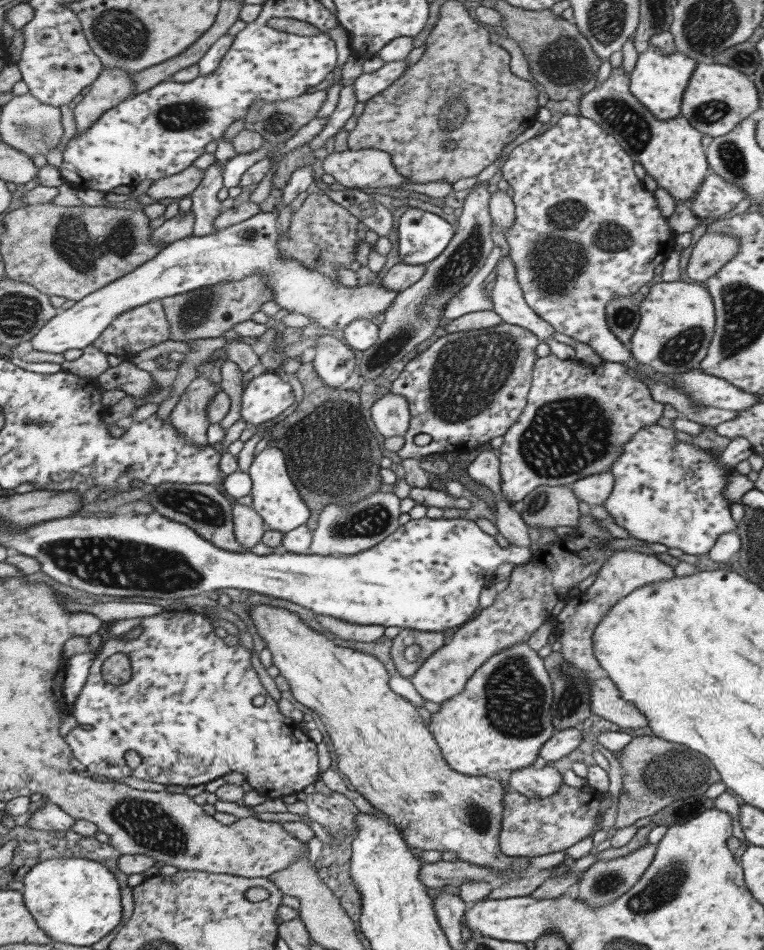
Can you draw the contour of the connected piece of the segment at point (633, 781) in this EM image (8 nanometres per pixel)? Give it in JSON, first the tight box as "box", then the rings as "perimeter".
{"box":[614,733,720,829],"perimeter":[[[652,733],[631,737],[616,760],[625,771],[614,817],[614,827],[617,829],[632,825],[643,816],[654,815],[674,800],[703,795],[713,782],[720,780],[719,773],[706,756],[681,744],[667,742]]]}

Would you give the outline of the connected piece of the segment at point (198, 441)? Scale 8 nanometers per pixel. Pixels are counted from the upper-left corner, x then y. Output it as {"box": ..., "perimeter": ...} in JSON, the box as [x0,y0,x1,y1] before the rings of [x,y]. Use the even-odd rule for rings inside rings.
{"box":[168,375,219,447],"perimeter":[[[215,375],[196,376],[168,414],[168,421],[173,429],[197,447],[208,444],[206,429],[210,422],[207,420],[206,408],[214,393],[218,392],[219,383],[214,383],[215,378]]]}

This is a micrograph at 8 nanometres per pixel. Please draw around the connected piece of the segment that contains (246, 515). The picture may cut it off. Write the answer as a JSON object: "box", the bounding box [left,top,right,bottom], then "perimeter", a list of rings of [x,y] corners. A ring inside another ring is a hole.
{"box":[232,502,265,550],"perimeter":[[[235,502],[232,505],[232,531],[242,548],[249,550],[262,539],[265,524],[253,508]]]}

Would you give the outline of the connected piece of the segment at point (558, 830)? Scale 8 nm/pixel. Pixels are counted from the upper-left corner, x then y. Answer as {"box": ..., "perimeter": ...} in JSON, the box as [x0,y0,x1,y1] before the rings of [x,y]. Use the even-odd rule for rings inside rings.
{"box":[498,784,603,857],"perimeter":[[[562,784],[555,794],[545,798],[529,798],[517,791],[505,792],[498,847],[510,857],[543,856],[549,852],[564,851],[591,834],[593,823],[601,816],[601,798],[603,793],[593,791],[587,784],[582,788]]]}

